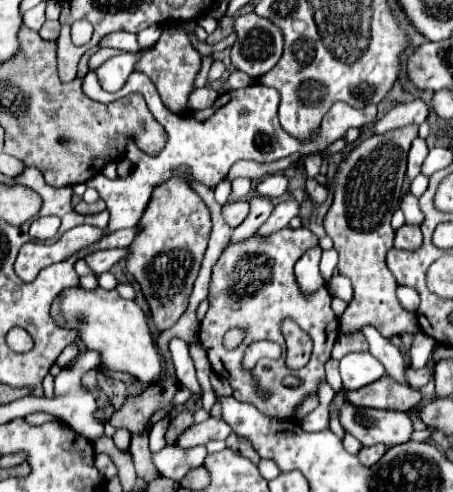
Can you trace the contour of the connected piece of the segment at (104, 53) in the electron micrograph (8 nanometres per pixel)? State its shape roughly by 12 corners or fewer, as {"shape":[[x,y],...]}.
{"shape":[[102,48],[90,56],[88,68],[96,70],[108,58],[122,54],[114,48]]}

